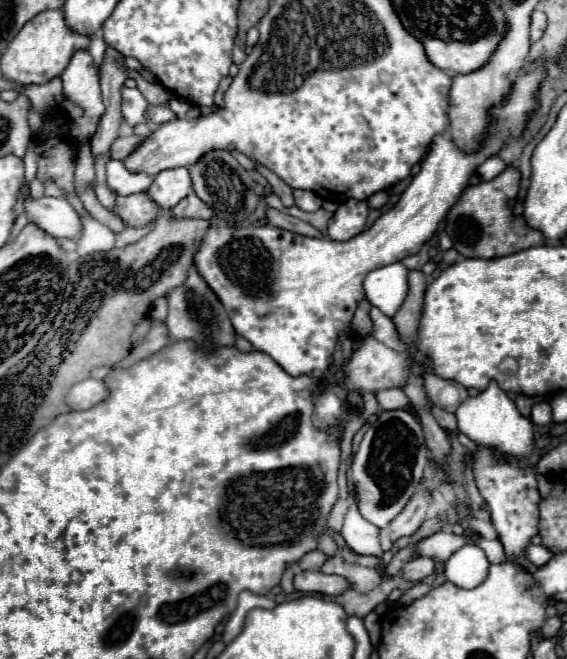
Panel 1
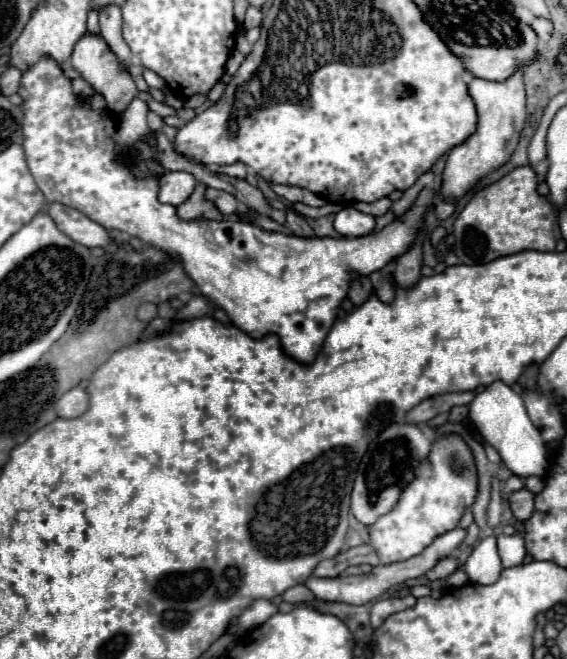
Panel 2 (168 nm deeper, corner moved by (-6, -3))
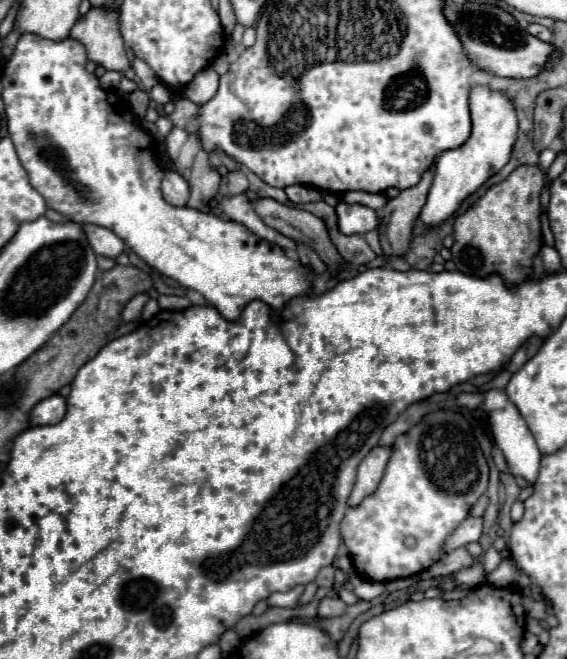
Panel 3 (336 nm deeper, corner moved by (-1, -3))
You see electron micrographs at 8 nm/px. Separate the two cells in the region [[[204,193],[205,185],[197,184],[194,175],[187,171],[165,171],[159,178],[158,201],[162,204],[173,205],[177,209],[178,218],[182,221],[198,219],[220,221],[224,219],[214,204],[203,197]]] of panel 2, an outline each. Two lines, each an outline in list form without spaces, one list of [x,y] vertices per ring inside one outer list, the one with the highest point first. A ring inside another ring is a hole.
[[[165,171],[159,178],[158,201],[162,204],[178,205],[188,200],[197,187],[196,178],[187,171]]]
[[[197,184],[194,192],[188,200],[176,207],[178,218],[182,221],[196,221],[198,219],[220,221],[224,217],[218,212],[211,201],[207,201],[203,194],[205,185]]]

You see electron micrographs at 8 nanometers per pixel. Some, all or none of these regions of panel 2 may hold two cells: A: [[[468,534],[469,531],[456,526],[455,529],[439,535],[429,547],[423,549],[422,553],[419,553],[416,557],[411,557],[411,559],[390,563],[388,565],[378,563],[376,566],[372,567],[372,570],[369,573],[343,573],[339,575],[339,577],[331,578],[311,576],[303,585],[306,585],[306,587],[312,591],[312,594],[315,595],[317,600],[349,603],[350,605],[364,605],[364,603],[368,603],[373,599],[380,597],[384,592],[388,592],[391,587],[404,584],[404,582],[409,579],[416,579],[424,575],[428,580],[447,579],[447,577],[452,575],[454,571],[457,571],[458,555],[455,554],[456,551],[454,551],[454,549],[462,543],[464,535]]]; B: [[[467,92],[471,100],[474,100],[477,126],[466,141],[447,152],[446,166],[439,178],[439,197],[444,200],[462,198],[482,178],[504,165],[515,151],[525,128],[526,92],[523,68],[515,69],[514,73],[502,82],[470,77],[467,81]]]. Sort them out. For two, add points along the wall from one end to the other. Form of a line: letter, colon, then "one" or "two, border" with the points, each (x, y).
A: two, border (454, 554), (440, 558), (425, 574)
B: one

